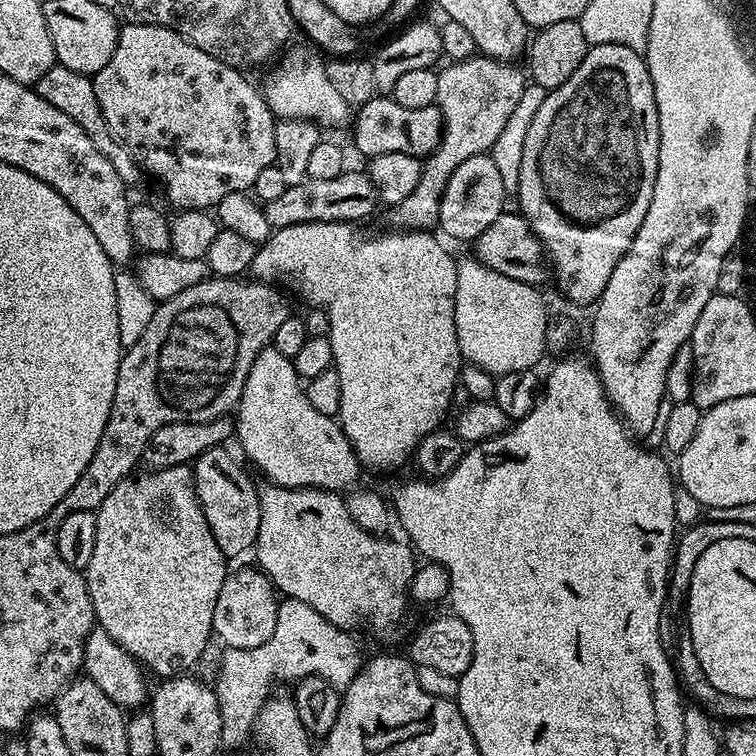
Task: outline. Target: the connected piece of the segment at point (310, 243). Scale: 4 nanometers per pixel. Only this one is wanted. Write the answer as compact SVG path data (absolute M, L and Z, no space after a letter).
M310 222L298 226L286 226L275 229L272 237L263 245L257 247L252 266L251 275L263 282L263 284L280 285L289 284L308 306L323 306L330 318L328 327L328 341L332 347L332 358L340 385L342 386L342 406L338 423L340 429L346 434L346 438L356 451L356 457L361 465L368 468L396 468L399 464L409 463L410 457L415 453L417 446L422 442L426 434L437 431L452 404L452 395L458 392L458 381L462 367L462 357L456 327L454 326L454 306L456 305L456 266L457 261L432 237L428 230L388 230L381 236L372 236L369 240L360 240L355 232L355 227L348 224L326 224L322 222Z

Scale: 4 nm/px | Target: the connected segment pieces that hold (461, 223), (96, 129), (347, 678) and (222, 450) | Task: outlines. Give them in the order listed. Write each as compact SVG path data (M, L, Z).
M491 155L466 158L454 174L450 174L450 182L446 182L446 194L442 194L440 207L439 231L444 231L452 240L475 241L482 230L486 230L494 218L506 211L504 204L506 189L502 186L502 174L498 174L498 166L494 166Z
M55 63L50 70L46 70L46 74L42 74L42 78L38 78L34 87L41 98L50 102L50 106L62 110L62 114L66 114L66 118L74 118L74 122L78 122L78 126L82 126L82 134L86 134L86 138L90 138L90 142L94 142L94 146L106 158L106 162L110 162L110 166L114 166L114 170L118 170L118 178L122 178L125 186L133 186L132 184L139 182L140 176L142 177L142 169L130 154L130 150L126 150L126 146L122 146L122 142L118 142L118 138L114 138L110 126L106 126L106 118L102 118L102 106L98 106L98 94L94 94L91 75L75 72L66 66Z
M285 597L279 603L278 608L277 608L277 620L276 620L276 627L274 629L274 634L272 637L270 637L270 640L268 640L266 644L262 644L261 646L258 646L252 649L223 647L221 649L222 654L220 656L220 660L218 662L218 672L216 674L216 680L214 679L216 697L218 698L218 708L219 708L219 713L222 719L222 738L220 739L221 747L225 751L227 751L227 749L234 750L240 747L242 744L242 741L244 741L246 738L249 739L249 736L251 735L253 723L254 721L256 721L256 718L257 718L257 714L260 712L262 706L268 700L268 697L270 697L271 694L273 693L273 690L275 689L273 688L274 682L277 679L288 680L290 678L294 678L293 680L301 680L307 676L316 676L316 677L322 677L323 680L326 681L327 684L330 685L336 691L343 692L345 689L347 689L350 682L354 680L354 678L360 672L364 664L364 657L362 658L358 650L358 646L355 640L351 636L353 635L347 629L338 628L334 626L332 622L324 618L324 616L322 616L322 614L314 610L313 607L308 606L308 604L304 602L300 602L297 599L290 599L288 597Z
M224 446L206 450L191 465L191 470L210 534L214 534L214 542L218 542L218 550L222 550L225 558L232 558L255 545L260 521L260 493L257 485L252 485L251 478L244 473L245 465L240 465L228 450Z

